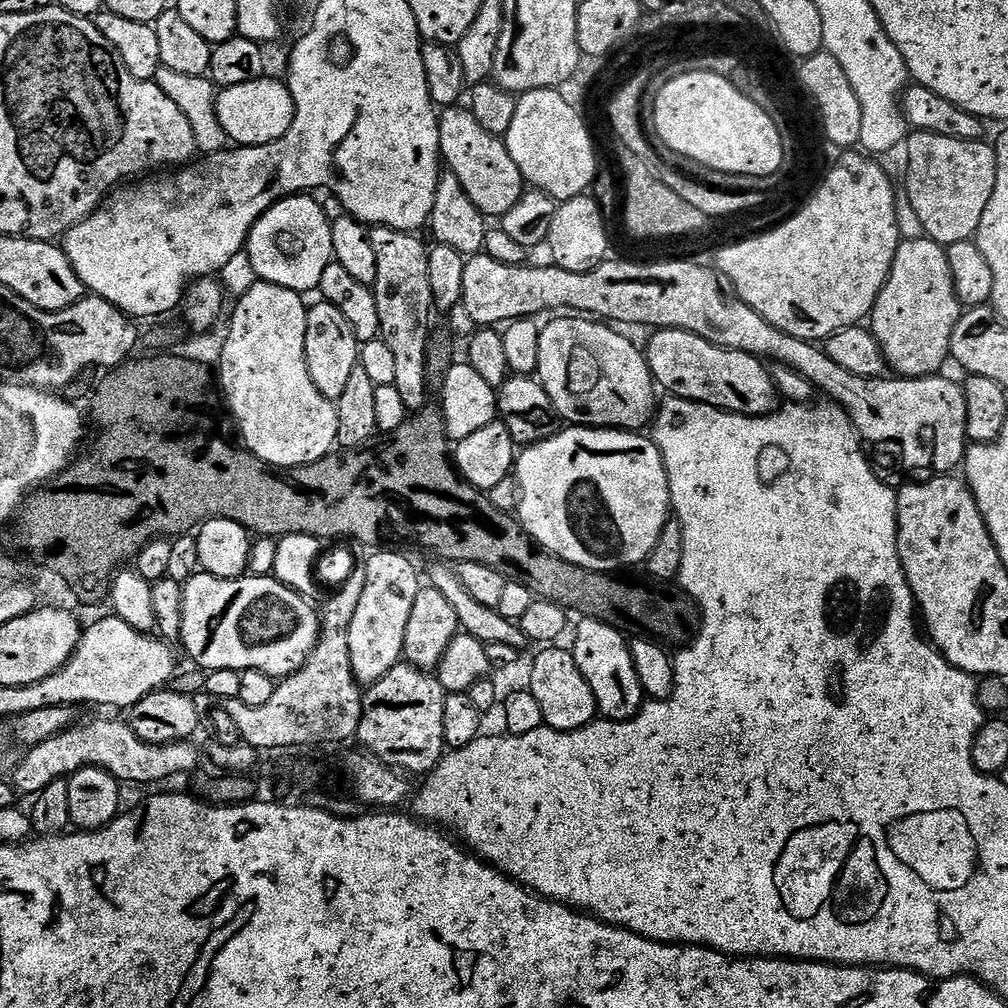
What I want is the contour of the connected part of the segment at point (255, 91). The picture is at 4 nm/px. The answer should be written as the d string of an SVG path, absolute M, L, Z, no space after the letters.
M261 78L254 82L242 82L242 86L219 89L216 98L218 122L222 122L222 130L226 130L233 145L269 144L282 138L286 130L290 130L290 122L294 122L296 113L294 98L283 79L268 79Z

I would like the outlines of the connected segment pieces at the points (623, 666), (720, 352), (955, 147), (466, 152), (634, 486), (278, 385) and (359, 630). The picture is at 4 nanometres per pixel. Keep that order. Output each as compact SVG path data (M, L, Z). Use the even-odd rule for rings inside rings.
M584 618L579 622L576 641L570 644L570 651L574 662L578 662L578 670L582 670L582 678L586 678L590 690L594 690L599 715L605 720L633 720L644 707L646 697L642 682L638 682L638 670L634 670L630 658L630 644L625 633L601 620Z
M662 328L649 336L648 368L653 381L665 393L743 416L766 416L777 407L778 393L772 374L761 357L714 346L706 338L698 338L698 334L677 328Z
M917 131L907 137L908 177L902 188L922 222L925 237L935 244L947 246L975 237L996 181L996 150L984 143L983 139L959 140Z
M453 106L439 113L440 121L440 154L447 171L462 182L462 190L466 190L470 202L478 208L486 218L502 218L518 206L524 197L526 181L518 166L514 166L514 158L510 158L507 143L501 137L490 134L472 116L471 107Z
M568 426L557 431L549 440L543 440L537 444L527 445L517 455L514 465L514 479L518 489L518 519L525 532L543 551L562 558L571 564L577 564L583 568L589 568L595 572L616 574L619 568L632 568L635 564L643 565L648 555L654 550L662 530L667 526L672 507L672 495L668 485L668 471L664 465L662 454L658 450L655 439L648 440L636 430L613 430L610 428L586 428L583 426Z
M256 283L235 301L232 325L228 328L224 349L220 352L218 384L238 429L239 439L249 452L277 470L313 464L337 447L338 414L335 403L327 400L318 386L314 386L306 366L306 318L309 305L304 304L304 300L301 293L286 286Z
M376 550L372 557L369 558L368 564L363 565L366 574L366 590L362 590L362 598L358 602L358 610L354 610L354 618L350 618L350 666L354 670L357 681L361 685L371 686L376 684L385 674L387 674L395 664L401 663L404 655L404 643L406 642L406 622L410 622L410 609L414 607L414 598L418 598L422 587L422 576L416 573L416 568L400 552L384 552L388 550Z

